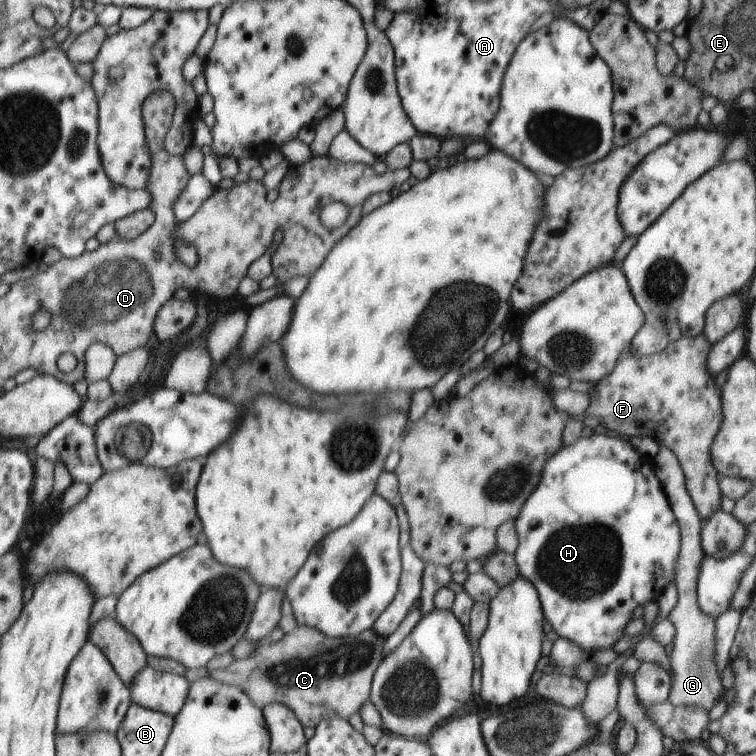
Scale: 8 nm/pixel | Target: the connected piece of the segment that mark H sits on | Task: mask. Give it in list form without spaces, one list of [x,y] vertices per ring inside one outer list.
[[[596,434],[588,436],[588,438],[578,438],[574,444],[563,446],[552,458],[548,458],[536,490],[530,494],[526,504],[522,506],[519,516],[514,520],[519,539],[515,562],[520,575],[536,588],[545,620],[550,622],[552,629],[561,638],[576,642],[580,648],[590,653],[612,648],[625,636],[624,628],[633,618],[634,610],[638,606],[644,607],[648,602],[655,601],[654,598],[661,594],[666,584],[674,582],[676,560],[678,560],[678,550],[680,550],[680,530],[671,510],[670,502],[663,490],[663,485],[656,478],[652,463],[652,459],[642,456],[633,448],[630,440],[624,440],[616,434]]]

